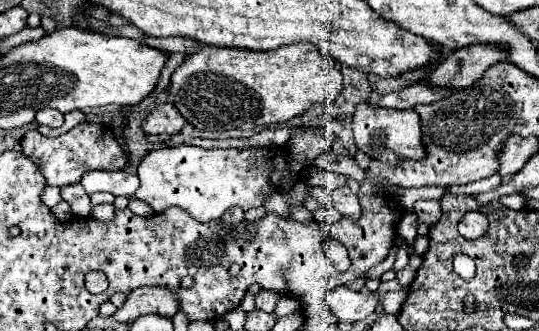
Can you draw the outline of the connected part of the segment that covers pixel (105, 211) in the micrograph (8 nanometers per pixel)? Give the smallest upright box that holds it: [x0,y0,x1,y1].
[91,204,115,220]

